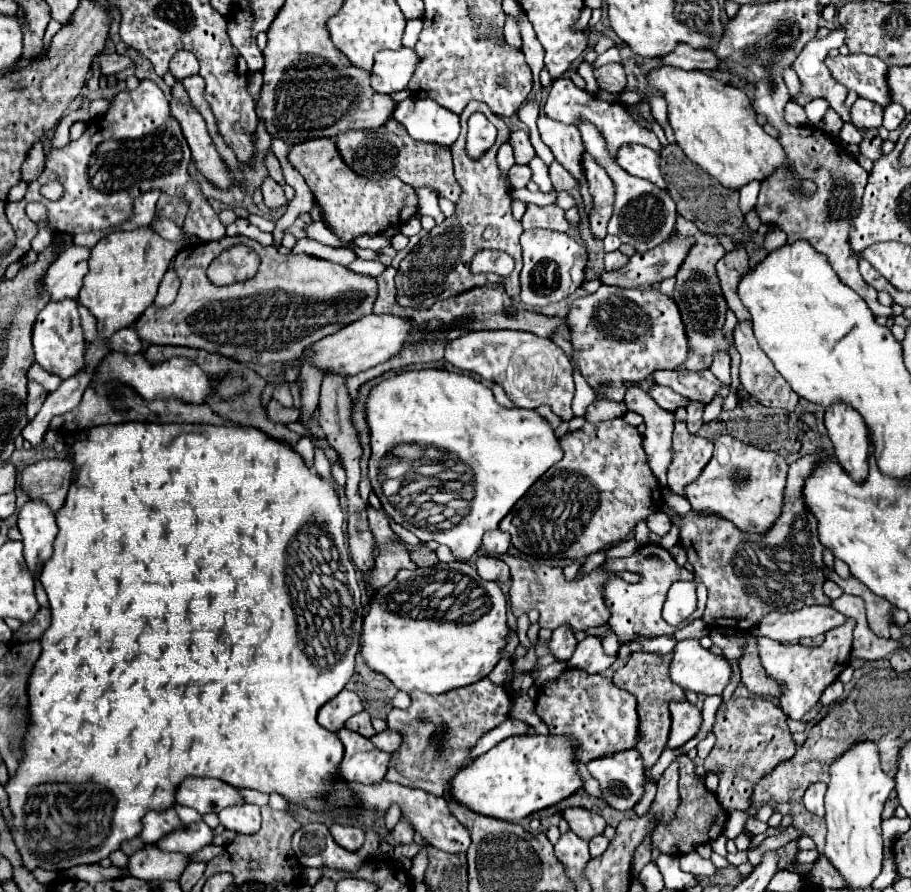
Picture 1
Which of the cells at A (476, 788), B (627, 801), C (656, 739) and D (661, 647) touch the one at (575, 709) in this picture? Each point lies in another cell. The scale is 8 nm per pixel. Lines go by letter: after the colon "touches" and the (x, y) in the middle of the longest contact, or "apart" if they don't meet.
A: touches (571, 739)
B: touches (609, 754)
C: touches (635, 707)
D: apart

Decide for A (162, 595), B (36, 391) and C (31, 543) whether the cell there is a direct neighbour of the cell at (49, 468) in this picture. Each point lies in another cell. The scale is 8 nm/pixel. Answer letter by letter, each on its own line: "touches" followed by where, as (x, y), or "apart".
A: touches (70, 482)
B: apart
C: touches (44, 502)

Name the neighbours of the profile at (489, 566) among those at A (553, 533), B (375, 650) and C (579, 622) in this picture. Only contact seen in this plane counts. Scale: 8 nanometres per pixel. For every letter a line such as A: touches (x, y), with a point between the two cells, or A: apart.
A: apart
B: touches (483, 578)
C: touches (509, 568)

